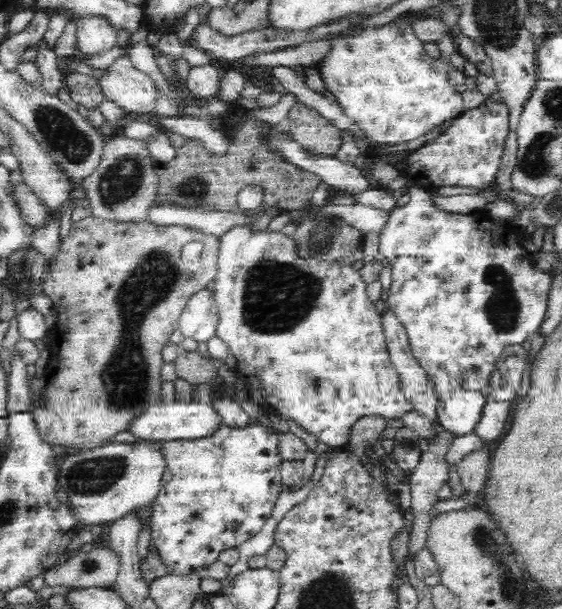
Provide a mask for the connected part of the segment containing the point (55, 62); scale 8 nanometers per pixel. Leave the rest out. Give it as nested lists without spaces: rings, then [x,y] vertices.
[[[45,39],[39,40],[35,47],[37,47],[37,55],[34,65],[44,78],[41,89],[55,97],[63,89],[66,71],[61,66],[61,60],[56,56],[55,51],[51,51]]]

